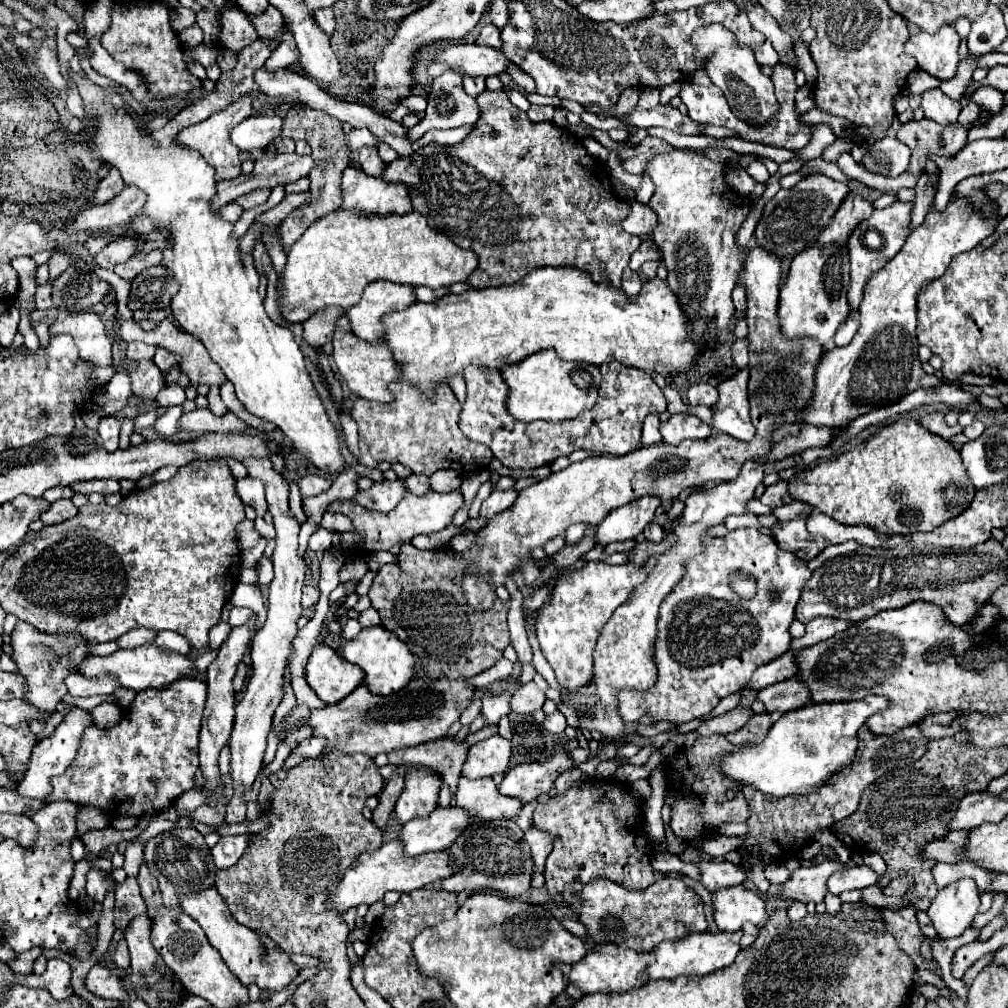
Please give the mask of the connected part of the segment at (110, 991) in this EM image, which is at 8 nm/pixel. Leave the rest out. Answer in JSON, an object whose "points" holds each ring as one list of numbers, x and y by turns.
{"points":[[104,961,96,963,88,977,86,977,86,987,88,991,92,991,96,997,102,999,116,999,116,1001,126,1001,128,993,122,989,120,985,120,977,106,967]]}

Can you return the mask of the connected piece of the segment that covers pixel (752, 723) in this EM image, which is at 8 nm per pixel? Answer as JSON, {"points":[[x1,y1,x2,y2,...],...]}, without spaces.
{"points":[[764,713,764,715,752,715,748,719,748,723,744,727,740,727,734,733,728,733,728,741,732,745,742,745,746,741,758,741,762,737,766,737,766,729,770,729,770,725,774,723,774,719,778,717,778,713]]}

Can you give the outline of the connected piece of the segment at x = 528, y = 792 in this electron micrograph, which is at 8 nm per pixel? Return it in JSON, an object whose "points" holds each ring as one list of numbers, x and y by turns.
{"points":[[558,753,544,763,522,763,512,767,498,785,500,795,516,797,522,803,534,801,542,793,550,793,560,773,572,769,566,753]]}

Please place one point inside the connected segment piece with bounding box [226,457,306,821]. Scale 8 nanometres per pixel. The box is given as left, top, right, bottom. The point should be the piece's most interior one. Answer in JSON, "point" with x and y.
{"point":[272,646]}

